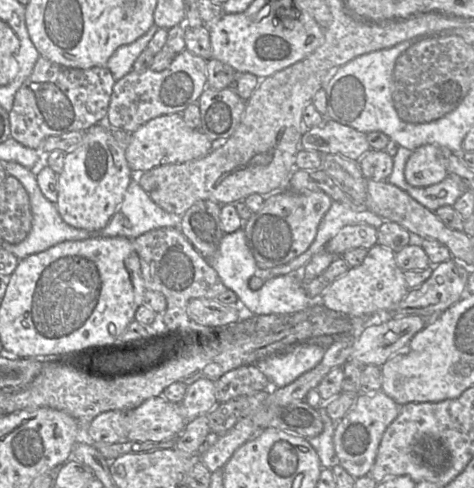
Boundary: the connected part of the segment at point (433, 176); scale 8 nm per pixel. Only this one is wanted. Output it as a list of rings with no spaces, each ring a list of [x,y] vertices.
[[[435,144],[422,145],[413,150],[404,171],[407,183],[425,188],[446,179],[446,152]]]

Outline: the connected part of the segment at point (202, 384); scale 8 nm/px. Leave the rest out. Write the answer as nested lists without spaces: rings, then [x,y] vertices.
[[[206,378],[187,385],[185,396],[180,403],[182,415],[187,421],[206,415],[216,404],[214,381]]]

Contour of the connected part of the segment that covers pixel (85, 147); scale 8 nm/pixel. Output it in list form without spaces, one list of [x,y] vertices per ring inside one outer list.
[[[106,123],[85,131],[82,142],[66,153],[63,170],[58,175],[57,211],[68,225],[86,231],[103,229],[121,205],[131,182],[125,149],[112,135]]]

